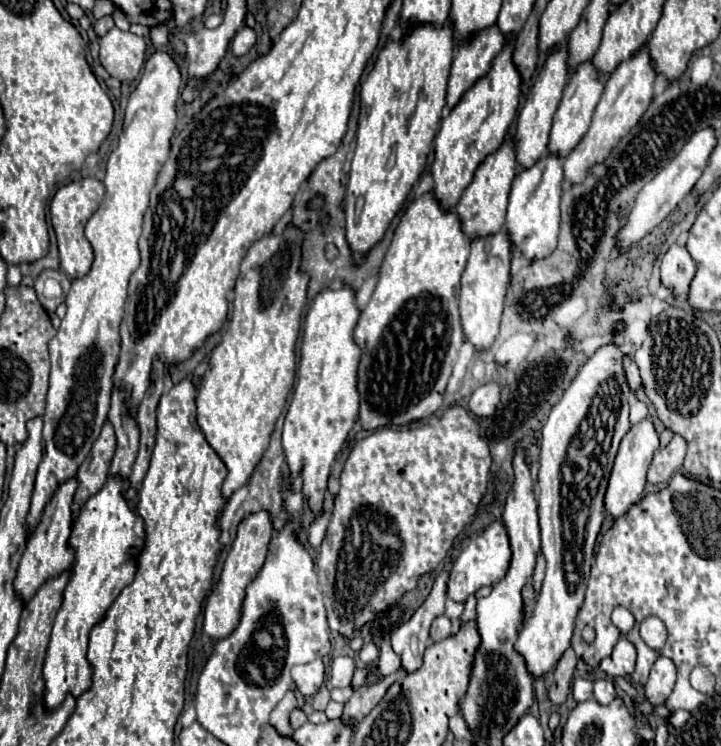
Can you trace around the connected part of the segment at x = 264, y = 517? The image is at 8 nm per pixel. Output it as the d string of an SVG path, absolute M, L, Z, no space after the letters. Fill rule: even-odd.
M268 512L252 514L240 522L236 540L232 544L232 550L228 552L220 580L214 586L214 590L210 592L210 596L206 600L206 608L204 608L204 632L212 642L218 642L220 638L226 638L228 634L232 634L232 630L236 628L236 622L240 622L240 606L244 602L246 586L256 578L256 574L260 572L260 568L266 560L272 530L274 528L272 528Z

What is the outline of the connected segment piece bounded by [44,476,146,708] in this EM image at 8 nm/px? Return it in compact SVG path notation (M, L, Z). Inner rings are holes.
M108 476L106 484L82 506L74 524L70 538L70 546L76 550L74 576L64 590L64 602L56 614L44 660L44 704L48 708L58 708L68 692L78 698L92 684L92 668L86 660L90 630L104 618L120 590L134 578L136 560L144 548L146 532L144 520L126 498L128 488L128 478Z

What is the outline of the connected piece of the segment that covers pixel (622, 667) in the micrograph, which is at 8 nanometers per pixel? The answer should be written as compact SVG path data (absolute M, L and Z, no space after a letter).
M622 636L620 642L614 646L614 652L600 662L600 668L608 676L630 676L634 672L634 662L636 662L636 650L634 646Z

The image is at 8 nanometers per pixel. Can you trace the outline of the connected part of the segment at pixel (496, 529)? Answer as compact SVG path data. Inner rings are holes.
M496 520L484 530L480 530L478 534L474 534L470 542L464 546L464 550L458 554L448 580L448 598L456 602L466 602L466 598L474 594L478 588L496 584L508 572L510 558L512 558L512 550L508 542L508 532L504 530L504 524Z

